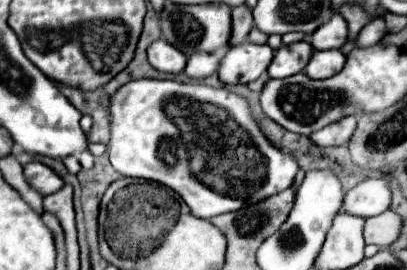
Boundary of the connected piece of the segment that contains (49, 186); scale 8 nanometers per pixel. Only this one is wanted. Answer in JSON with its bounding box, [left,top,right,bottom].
[24,161,64,197]

